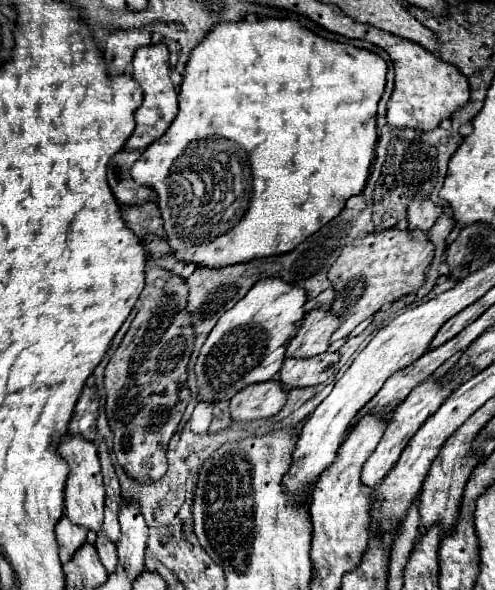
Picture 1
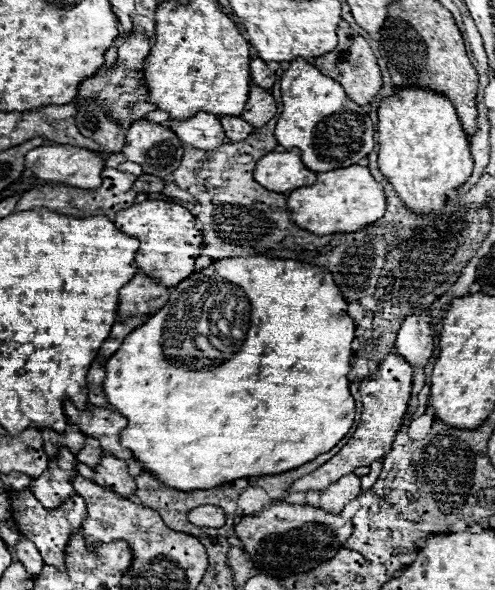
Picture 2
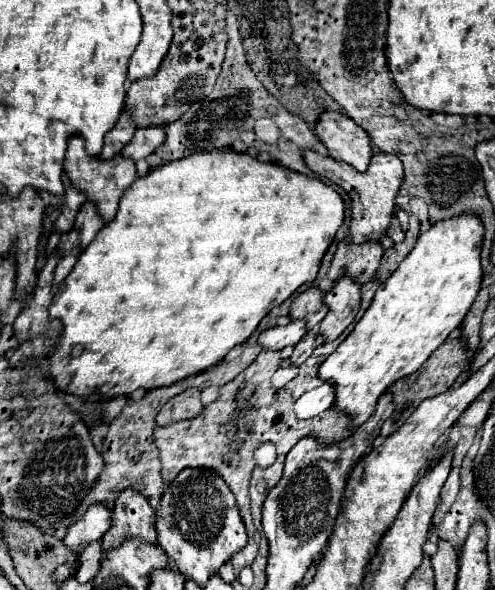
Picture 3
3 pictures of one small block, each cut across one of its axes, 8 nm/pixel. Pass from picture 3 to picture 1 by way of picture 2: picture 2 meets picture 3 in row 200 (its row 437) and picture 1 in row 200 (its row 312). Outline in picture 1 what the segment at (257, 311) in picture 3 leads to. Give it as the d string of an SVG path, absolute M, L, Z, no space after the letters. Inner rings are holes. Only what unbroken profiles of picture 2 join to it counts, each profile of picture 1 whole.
M266 18L258 22L222 22L210 30L210 34L192 50L190 62L184 70L184 80L180 84L178 94L178 114L166 134L152 142L142 156L130 168L130 176L154 190L156 204L160 208L164 220L164 238L170 246L172 256L184 264L196 264L202 268L222 268L226 264L242 264L256 258L280 256L296 248L308 236L318 232L324 224L336 218L346 200L364 190L370 164L374 160L374 146L378 140L376 134L376 108L382 98L386 84L386 62L368 50L358 50L348 44L330 42L320 38L306 28L302 28L296 20L278 20Z

